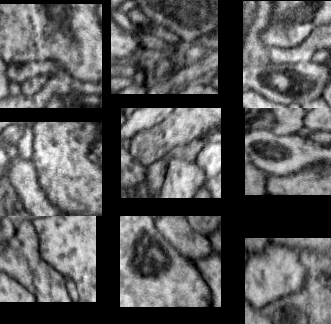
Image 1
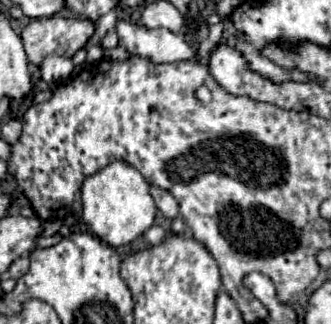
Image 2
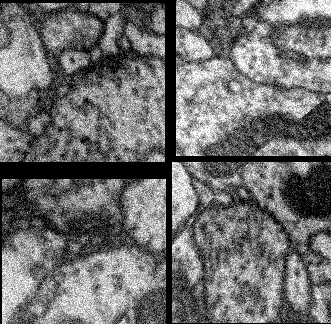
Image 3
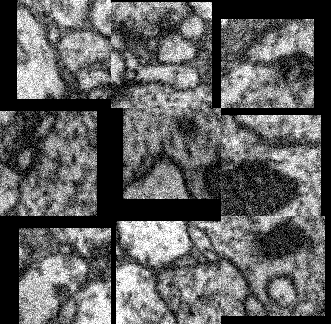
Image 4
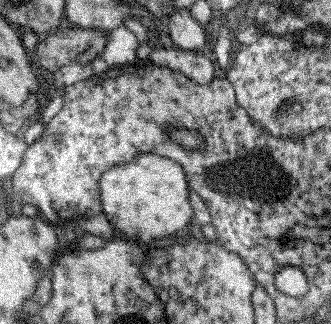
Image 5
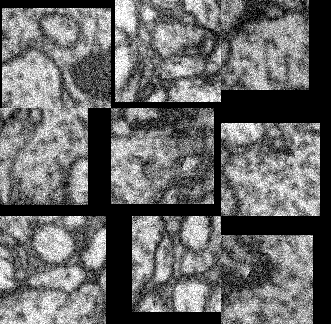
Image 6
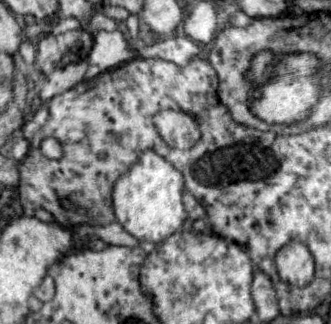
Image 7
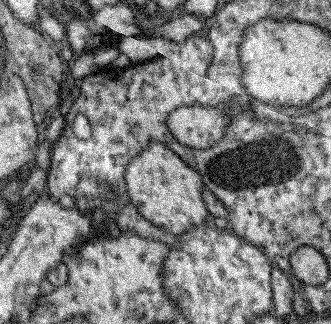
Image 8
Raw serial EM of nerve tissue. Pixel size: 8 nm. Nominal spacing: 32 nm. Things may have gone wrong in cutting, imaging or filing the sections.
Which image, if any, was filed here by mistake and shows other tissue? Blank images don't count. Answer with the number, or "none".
1

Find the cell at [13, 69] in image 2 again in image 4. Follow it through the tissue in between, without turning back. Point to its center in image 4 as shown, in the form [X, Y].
[31, 84]

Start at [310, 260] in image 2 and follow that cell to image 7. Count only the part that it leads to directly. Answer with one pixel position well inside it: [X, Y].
[261, 185]

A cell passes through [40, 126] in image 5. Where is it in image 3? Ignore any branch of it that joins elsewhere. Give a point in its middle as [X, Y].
[40, 124]

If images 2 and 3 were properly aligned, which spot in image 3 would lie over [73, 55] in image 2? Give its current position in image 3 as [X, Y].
[90, 50]

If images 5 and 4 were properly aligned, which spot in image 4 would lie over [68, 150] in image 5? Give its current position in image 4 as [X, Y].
[64, 182]

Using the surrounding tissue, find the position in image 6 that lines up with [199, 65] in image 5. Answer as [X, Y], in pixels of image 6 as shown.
[70, 275]

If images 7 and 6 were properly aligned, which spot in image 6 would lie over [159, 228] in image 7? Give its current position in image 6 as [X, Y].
[242, 134]

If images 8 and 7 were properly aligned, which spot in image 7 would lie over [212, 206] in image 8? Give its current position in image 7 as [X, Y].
[192, 206]

